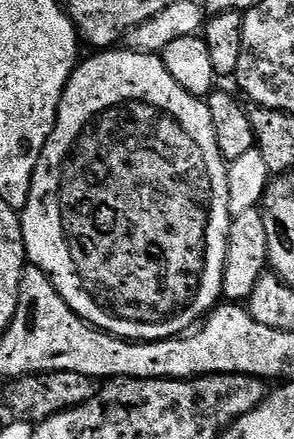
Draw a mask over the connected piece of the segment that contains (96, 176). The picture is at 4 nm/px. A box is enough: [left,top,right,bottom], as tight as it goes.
[19,49,234,341]

